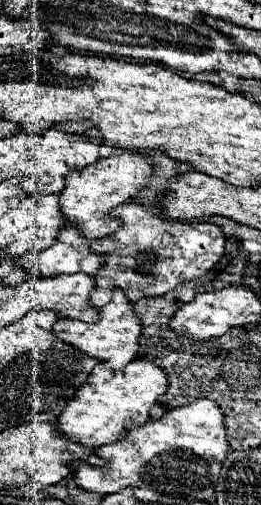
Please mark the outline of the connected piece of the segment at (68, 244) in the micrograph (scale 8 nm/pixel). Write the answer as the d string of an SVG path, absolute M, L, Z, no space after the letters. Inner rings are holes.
M66 225L60 235L58 243L46 251L24 253L20 265L32 269L32 277L52 277L60 273L78 273L84 271L88 275L96 275L96 271L104 265L106 255L92 251L92 241L86 241L78 229L70 229ZM40 269L40 273L38 273Z

